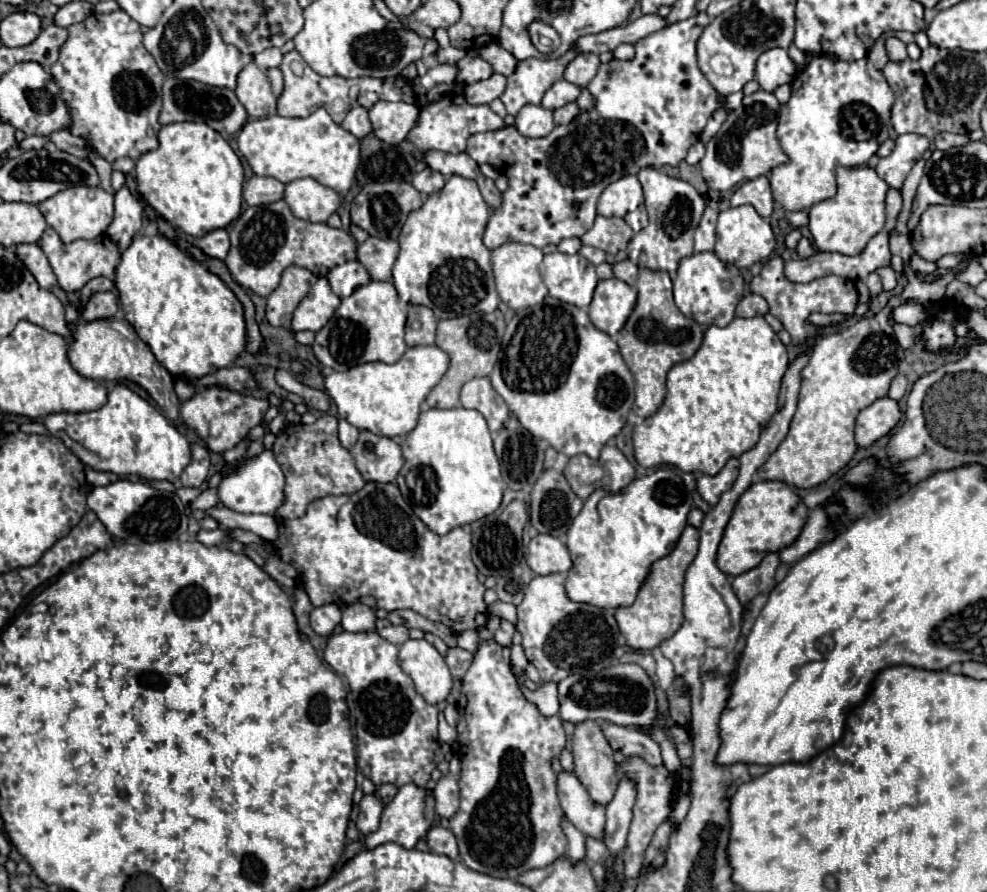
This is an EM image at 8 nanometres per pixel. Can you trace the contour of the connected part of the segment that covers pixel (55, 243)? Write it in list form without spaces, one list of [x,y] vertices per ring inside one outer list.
[[[47,228],[45,234],[39,240],[39,246],[47,254],[47,258],[51,262],[51,268],[55,270],[55,274],[59,278],[59,286],[65,292],[81,290],[95,276],[105,276],[105,278],[113,280],[115,278],[115,268],[121,260],[121,252],[119,252],[117,244],[107,234],[101,234],[95,240],[75,240],[71,244],[65,244],[65,242],[61,242],[59,234],[53,228]]]

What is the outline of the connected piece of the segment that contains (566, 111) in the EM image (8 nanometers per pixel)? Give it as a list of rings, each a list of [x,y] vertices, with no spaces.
[[[569,102],[569,104],[553,110],[553,120],[555,120],[555,124],[569,124],[577,114],[579,114],[577,104],[575,102]]]

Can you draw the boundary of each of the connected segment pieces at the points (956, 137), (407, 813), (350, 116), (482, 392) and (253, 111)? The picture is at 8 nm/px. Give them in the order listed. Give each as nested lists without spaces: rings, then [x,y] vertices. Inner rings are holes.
[[[941,132],[933,138],[937,150],[947,150],[947,148],[953,148],[953,146],[959,146],[959,144],[967,144],[967,136],[961,136],[961,134],[949,134],[949,132]]]
[[[405,784],[403,788],[399,788],[397,796],[385,806],[385,810],[381,814],[381,826],[377,832],[373,832],[365,838],[365,848],[375,848],[385,842],[395,842],[395,844],[401,844],[403,848],[415,848],[417,840],[421,836],[425,836],[427,830],[431,828],[433,818],[435,818],[433,792],[427,788],[421,788],[421,786],[415,786],[415,784]]]
[[[363,106],[351,108],[341,126],[347,128],[357,138],[365,138],[371,132],[371,122],[367,118],[367,108],[363,108]]]
[[[489,378],[469,380],[461,388],[461,406],[479,410],[485,416],[491,432],[501,430],[505,420],[509,418],[509,408],[505,400],[493,390]]]
[[[255,62],[247,64],[239,72],[235,94],[247,110],[249,118],[273,116],[277,112],[277,98],[269,88],[269,78],[263,70],[257,68]]]

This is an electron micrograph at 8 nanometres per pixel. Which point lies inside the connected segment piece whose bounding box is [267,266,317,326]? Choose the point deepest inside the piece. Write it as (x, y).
(296, 282)

